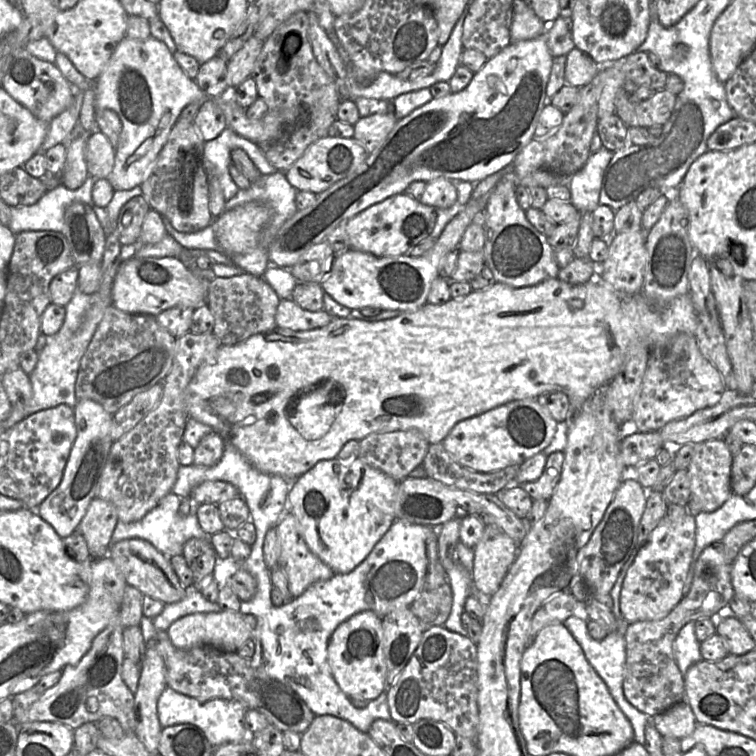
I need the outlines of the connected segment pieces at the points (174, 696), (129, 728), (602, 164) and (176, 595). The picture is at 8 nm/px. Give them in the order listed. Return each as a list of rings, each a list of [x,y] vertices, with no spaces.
[[[167,686],[158,699],[157,711],[162,728],[175,724],[193,724],[204,732],[214,748],[225,743],[240,743],[249,738],[249,733],[253,733],[244,727],[243,719],[247,708],[238,701],[226,699],[199,701]]]
[[[120,608],[120,612],[111,619],[108,626],[94,638],[89,651],[77,664],[66,665],[62,669],[59,682],[31,705],[24,719],[17,721],[17,724],[46,721],[61,723],[75,730],[85,723],[97,723],[110,716],[119,721],[125,733],[135,734],[134,694],[122,679],[125,658],[123,630]]]
[[[601,147],[591,153],[585,165],[569,178],[570,202],[580,212],[592,212],[599,204],[603,173],[613,152]]]
[[[139,538],[121,540],[110,548],[109,556],[126,578],[128,585],[140,590],[144,596],[158,599],[164,604],[176,603],[186,596],[187,589],[182,586],[174,571],[171,558],[164,556],[150,542]]]

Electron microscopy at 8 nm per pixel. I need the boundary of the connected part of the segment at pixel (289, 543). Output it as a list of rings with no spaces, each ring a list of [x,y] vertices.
[[[287,511],[287,515],[279,521],[276,528],[280,541],[279,566],[289,581],[289,588],[294,598],[301,596],[312,584],[327,581],[336,574],[309,549],[301,525],[293,513]]]

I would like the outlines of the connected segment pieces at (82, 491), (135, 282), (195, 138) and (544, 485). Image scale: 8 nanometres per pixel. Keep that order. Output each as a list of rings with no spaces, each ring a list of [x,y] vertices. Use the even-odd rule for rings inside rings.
[[[80,399],[74,407],[74,416],[77,437],[62,480],[38,507],[29,508],[48,522],[62,539],[71,535],[79,527],[91,501],[97,497],[101,476],[114,442],[110,435],[113,415],[108,413],[101,404],[90,399]],[[72,507],[76,508],[76,514],[71,518]]]
[[[132,257],[122,261],[117,270],[111,289],[112,305],[132,314],[157,316],[172,307],[197,309],[207,304],[208,286],[173,257]]]
[[[177,121],[145,181],[142,196],[152,210],[169,220],[182,233],[195,233],[208,227],[214,217],[209,209],[208,176],[204,169],[205,141],[194,122]]]
[[[567,420],[558,423],[558,430],[560,430],[558,439],[554,438],[554,442],[542,451],[548,457],[541,476],[535,481],[521,485],[533,500],[543,499],[548,501],[560,481],[564,461],[563,449]]]

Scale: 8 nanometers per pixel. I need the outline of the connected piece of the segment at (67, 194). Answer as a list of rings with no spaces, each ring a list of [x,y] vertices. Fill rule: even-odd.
[[[90,175],[84,182],[84,184],[76,190],[70,190],[66,188],[62,183],[55,184],[55,186],[50,186],[48,191],[41,197],[41,199],[30,206],[13,206],[11,209],[11,221],[8,228],[15,234],[19,234],[24,231],[44,231],[51,230],[56,232],[62,232],[64,228],[64,213],[66,208],[74,202],[82,202],[91,206],[101,224],[105,235],[109,235],[113,230],[115,230],[115,225],[109,219],[106,208],[101,208],[95,206],[92,199],[92,187],[94,179]]]

